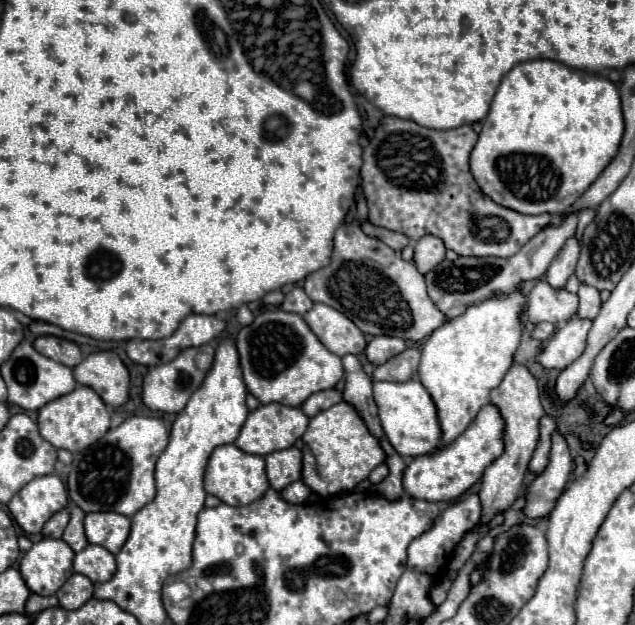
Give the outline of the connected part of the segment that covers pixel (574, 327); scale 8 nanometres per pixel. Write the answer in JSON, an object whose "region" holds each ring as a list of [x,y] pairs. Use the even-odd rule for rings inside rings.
{"region":[[[574,317],[562,325],[548,341],[548,347],[538,355],[538,363],[542,363],[546,369],[566,369],[584,353],[590,325],[590,319],[580,317]]]}

